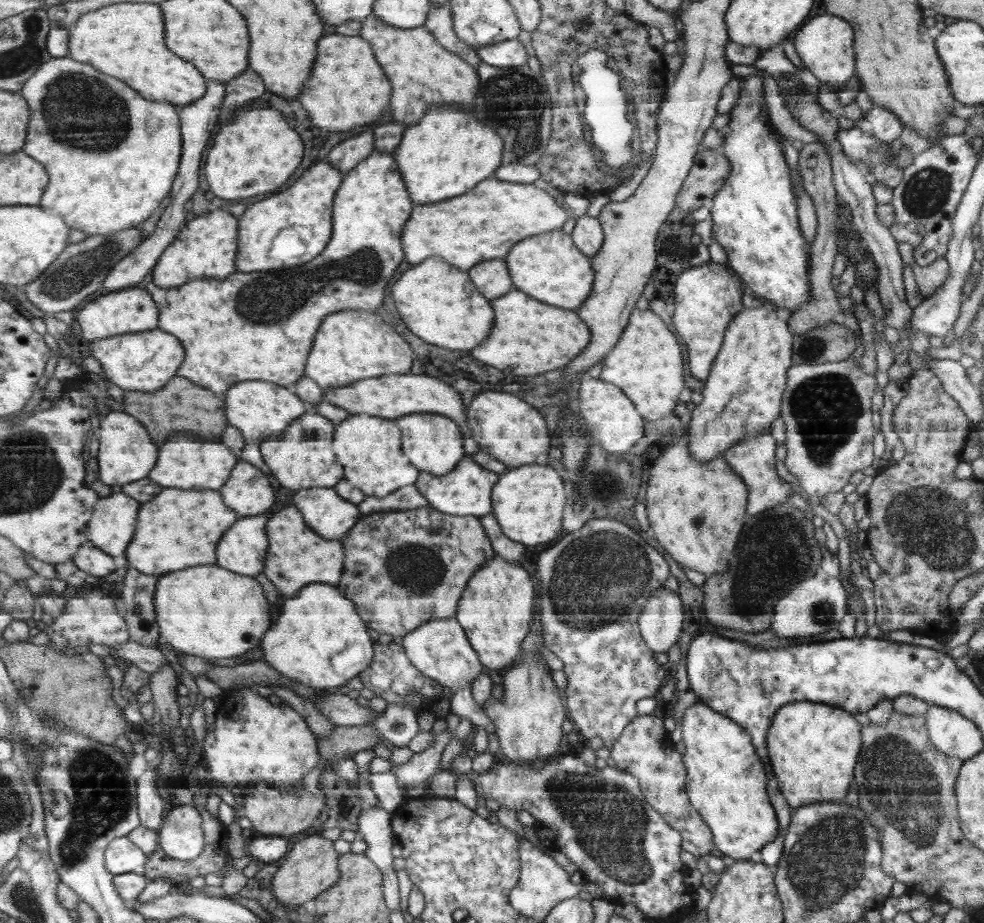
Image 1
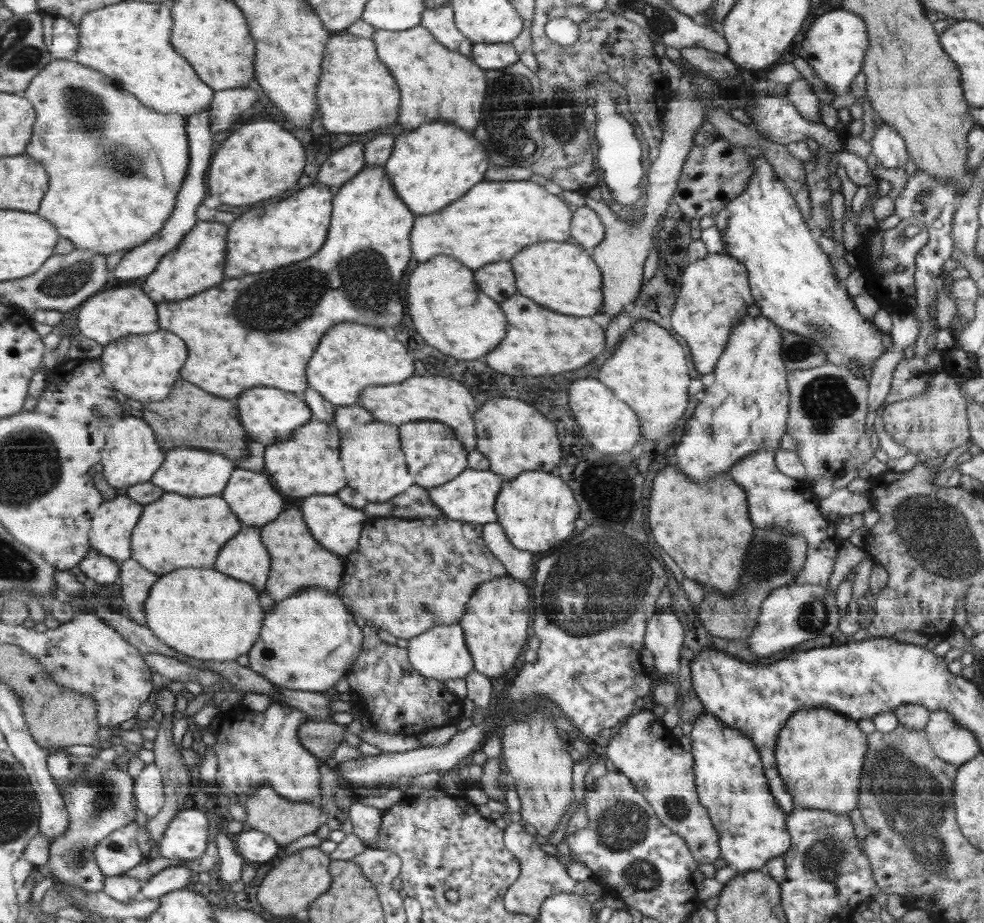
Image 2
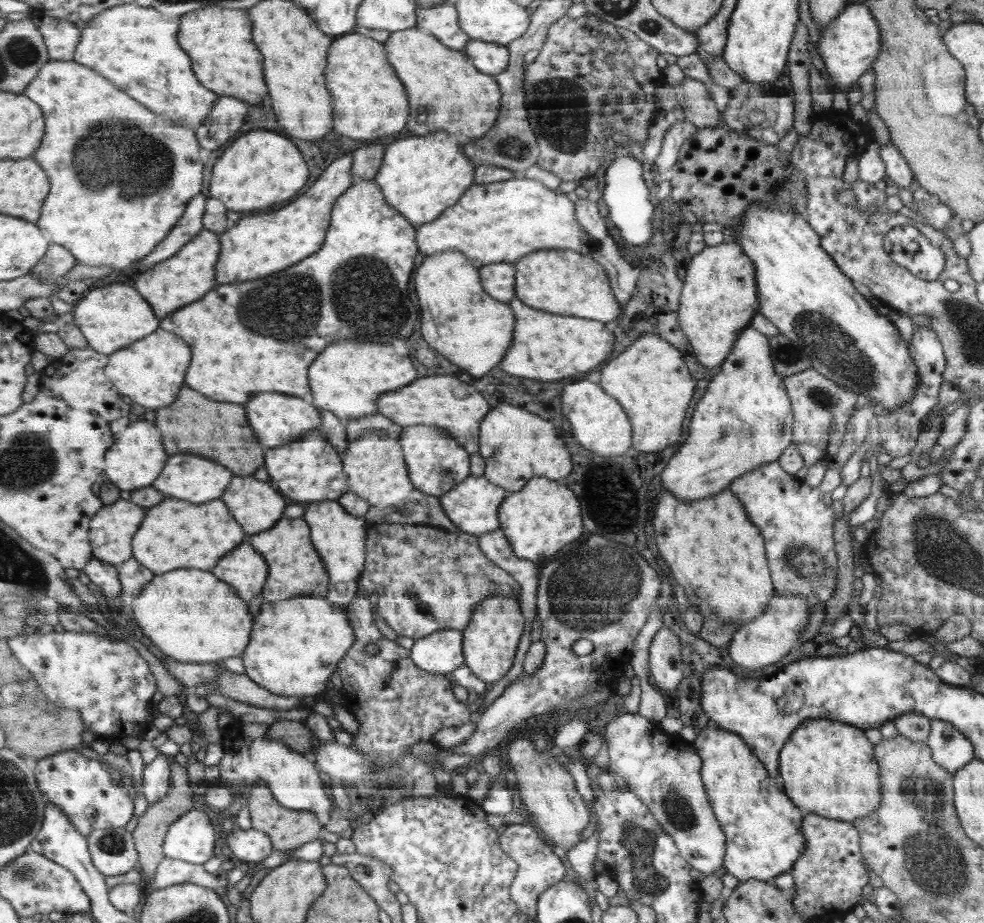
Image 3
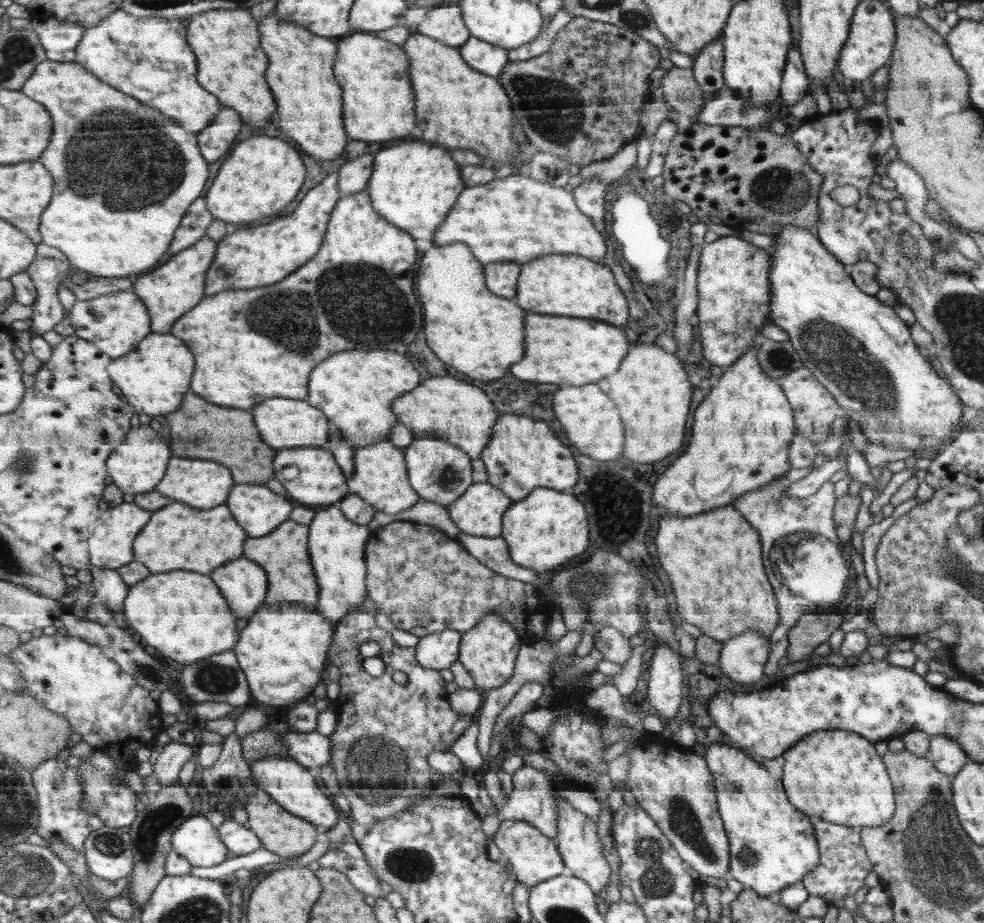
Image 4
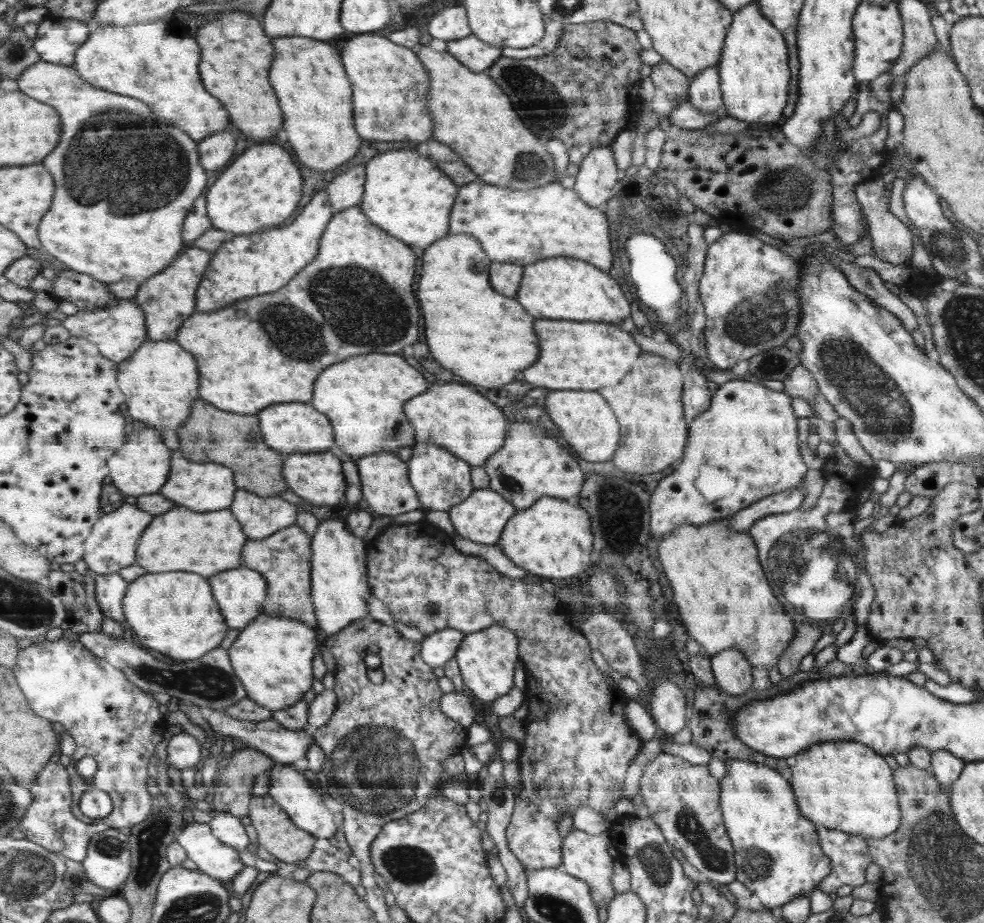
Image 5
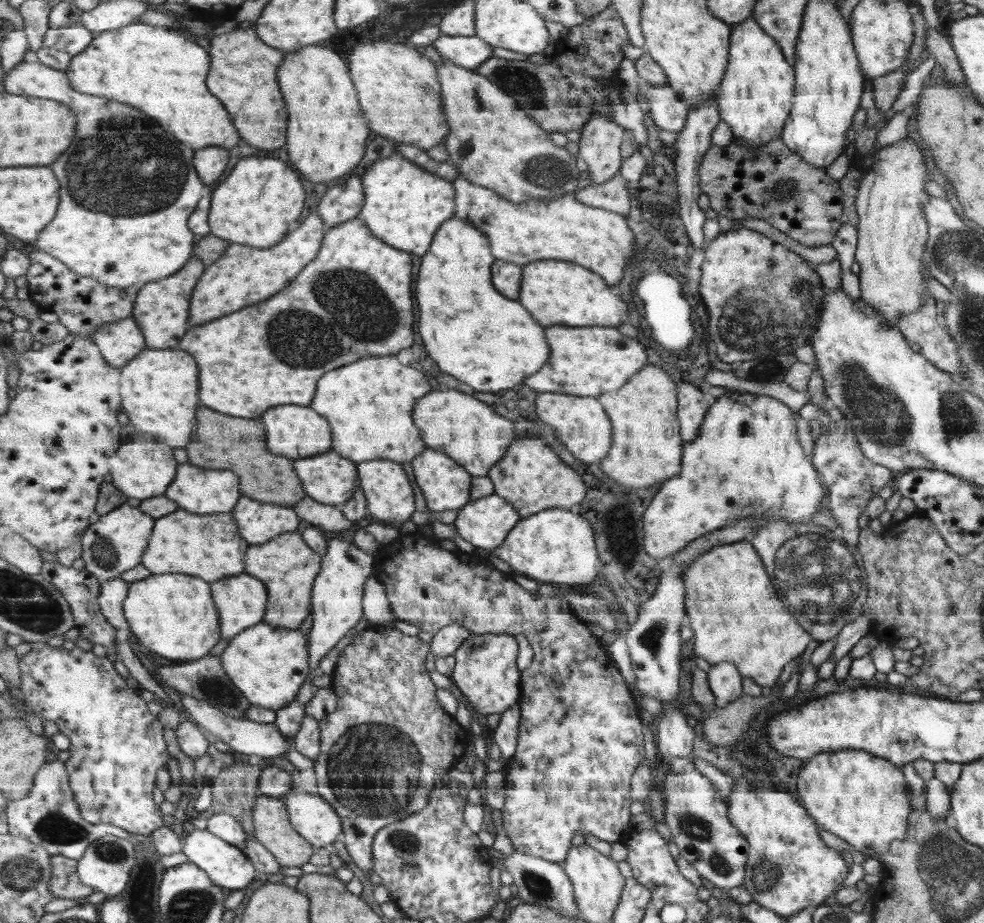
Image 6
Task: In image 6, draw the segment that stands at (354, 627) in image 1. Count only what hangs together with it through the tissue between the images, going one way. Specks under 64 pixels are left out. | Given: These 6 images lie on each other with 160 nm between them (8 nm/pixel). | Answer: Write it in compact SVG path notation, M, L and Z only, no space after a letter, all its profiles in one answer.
M264 622L255 626L256 628L247 628L248 632L245 630L232 639L232 644L221 654L221 659L230 678L251 705L277 711L294 703L300 686L308 678L311 665L306 635L300 634L296 629L290 630Z

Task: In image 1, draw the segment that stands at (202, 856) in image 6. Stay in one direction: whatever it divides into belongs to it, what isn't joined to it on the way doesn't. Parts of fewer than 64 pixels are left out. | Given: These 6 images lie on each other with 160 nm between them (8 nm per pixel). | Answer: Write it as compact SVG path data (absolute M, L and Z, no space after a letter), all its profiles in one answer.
M175 806L160 829L161 850L180 860L198 859L207 847L204 816L198 806Z

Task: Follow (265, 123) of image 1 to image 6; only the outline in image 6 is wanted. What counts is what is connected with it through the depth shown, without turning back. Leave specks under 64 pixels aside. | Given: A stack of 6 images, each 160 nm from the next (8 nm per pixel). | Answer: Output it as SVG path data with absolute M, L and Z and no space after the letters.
M244 158L230 180L226 180L214 194L213 207L210 215L212 235L216 235L224 240L233 243L246 244L256 248L270 248L275 246L288 235L290 224L298 220L302 214L302 204L304 204L304 190L300 184L298 174L286 166L286 162L278 158Z

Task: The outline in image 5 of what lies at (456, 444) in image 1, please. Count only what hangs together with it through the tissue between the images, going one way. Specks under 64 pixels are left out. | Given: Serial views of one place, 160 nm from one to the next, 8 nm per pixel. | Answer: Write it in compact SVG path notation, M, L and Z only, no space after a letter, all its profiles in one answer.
M422 442L415 444L412 458L408 460L411 466L411 484L419 492L421 510L416 512L404 513L404 516L392 517L392 523L412 524L425 520L425 512L428 511L447 511L463 503L470 495L475 492L474 484L471 480L471 466L466 460L456 457L454 453L441 448L436 444Z

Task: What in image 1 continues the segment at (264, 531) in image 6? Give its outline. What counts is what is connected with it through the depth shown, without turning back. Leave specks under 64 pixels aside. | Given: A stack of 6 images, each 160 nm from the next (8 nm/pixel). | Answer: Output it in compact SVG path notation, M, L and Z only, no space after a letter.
M242 460L235 470L232 480L224 486L224 498L240 512L240 518L264 514L274 506L272 484L260 468Z

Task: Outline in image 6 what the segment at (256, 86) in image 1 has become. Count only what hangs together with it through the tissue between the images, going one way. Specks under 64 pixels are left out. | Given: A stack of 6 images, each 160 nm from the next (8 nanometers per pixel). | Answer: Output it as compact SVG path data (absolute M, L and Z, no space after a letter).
M209 146L200 149L196 154L196 166L202 180L210 187L226 174L226 168L230 164L230 150L220 146Z

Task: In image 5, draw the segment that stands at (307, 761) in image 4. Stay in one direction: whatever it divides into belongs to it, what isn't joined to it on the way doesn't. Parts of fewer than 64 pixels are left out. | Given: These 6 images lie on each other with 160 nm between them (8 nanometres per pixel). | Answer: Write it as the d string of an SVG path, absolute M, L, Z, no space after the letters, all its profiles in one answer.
M213 710L210 718L208 718L208 722L214 732L224 736L230 736L232 739L236 738L236 740L240 740L244 746L255 748L263 752L266 756L269 756L274 763L280 762L283 765L304 764L307 748L314 742L312 731L309 729L300 731L287 730L282 724L279 724L273 719L259 722L248 722L245 721L244 718L238 720L238 718L232 718L232 715L228 714L226 710Z

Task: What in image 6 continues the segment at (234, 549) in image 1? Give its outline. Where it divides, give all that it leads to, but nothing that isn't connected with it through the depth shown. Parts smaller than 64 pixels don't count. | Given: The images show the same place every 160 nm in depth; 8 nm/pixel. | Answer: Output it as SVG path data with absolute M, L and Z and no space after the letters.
M244 574L244 576L236 576L236 578L214 582L212 587L221 616L223 638L232 640L241 632L244 632L248 626L255 626L255 624L260 623L262 616L265 615L267 591L266 586L258 578Z

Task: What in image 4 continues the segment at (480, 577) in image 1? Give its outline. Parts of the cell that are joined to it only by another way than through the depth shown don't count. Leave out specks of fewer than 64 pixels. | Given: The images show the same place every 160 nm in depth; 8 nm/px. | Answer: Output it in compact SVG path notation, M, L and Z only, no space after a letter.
M488 614L480 623L462 636L458 662L474 679L475 688L486 692L500 688L512 676L514 660L520 648L520 636L515 628L499 614Z

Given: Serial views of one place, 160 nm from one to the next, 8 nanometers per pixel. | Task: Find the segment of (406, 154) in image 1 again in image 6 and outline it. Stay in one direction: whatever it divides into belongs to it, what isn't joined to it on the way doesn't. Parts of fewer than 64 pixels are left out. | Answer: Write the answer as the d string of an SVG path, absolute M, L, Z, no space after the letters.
M393 154L374 161L361 181L365 201L358 217L380 241L404 252L421 257L427 254L435 232L442 222L455 214L455 187L451 181L402 156Z

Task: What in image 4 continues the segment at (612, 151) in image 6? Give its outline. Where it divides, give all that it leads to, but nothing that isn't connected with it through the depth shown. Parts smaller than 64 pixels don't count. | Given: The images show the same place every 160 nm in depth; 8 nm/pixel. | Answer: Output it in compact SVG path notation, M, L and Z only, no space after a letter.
M588 179L573 188L572 193L580 211L592 220L596 220L597 224L603 225L608 185L601 183L598 179Z

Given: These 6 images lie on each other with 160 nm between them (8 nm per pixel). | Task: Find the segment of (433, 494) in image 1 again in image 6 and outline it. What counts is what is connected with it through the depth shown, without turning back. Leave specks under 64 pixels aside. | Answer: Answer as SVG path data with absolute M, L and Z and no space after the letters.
M492 493L458 510L453 524L466 542L493 550L504 542L519 521L518 510L503 497Z

